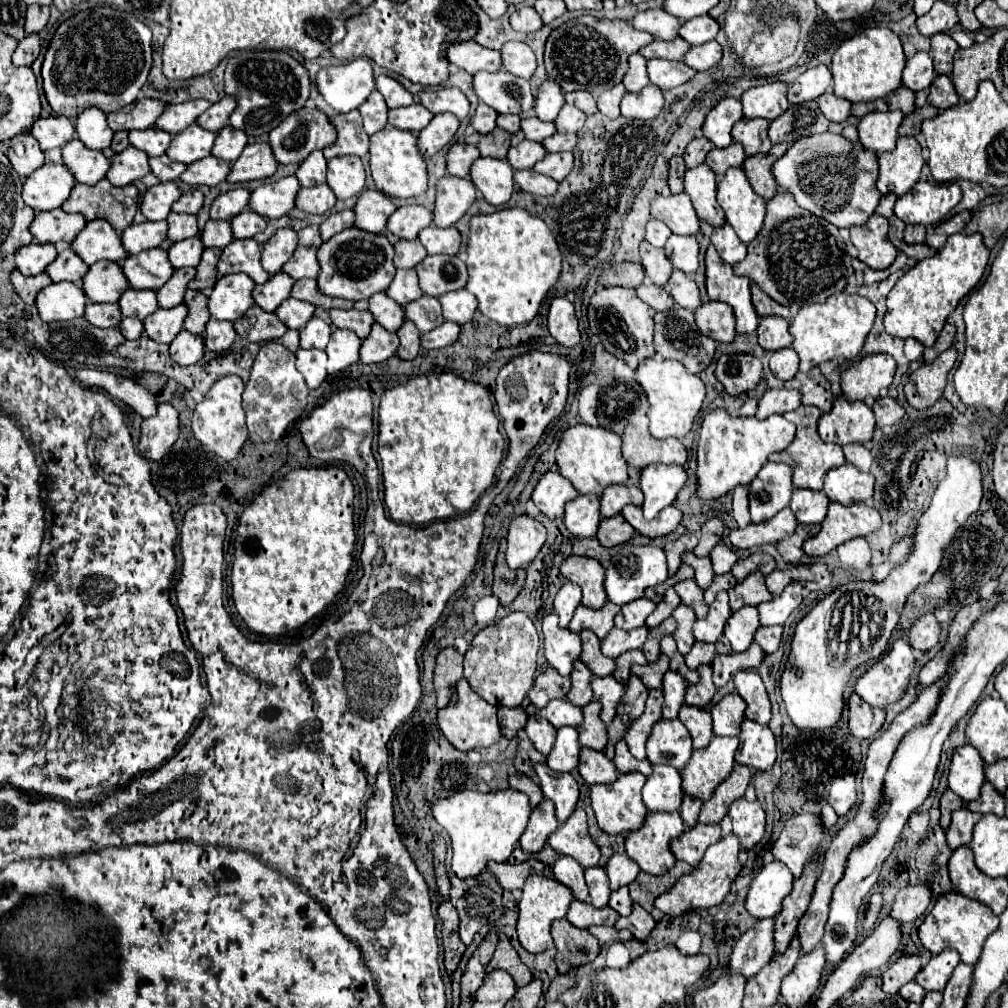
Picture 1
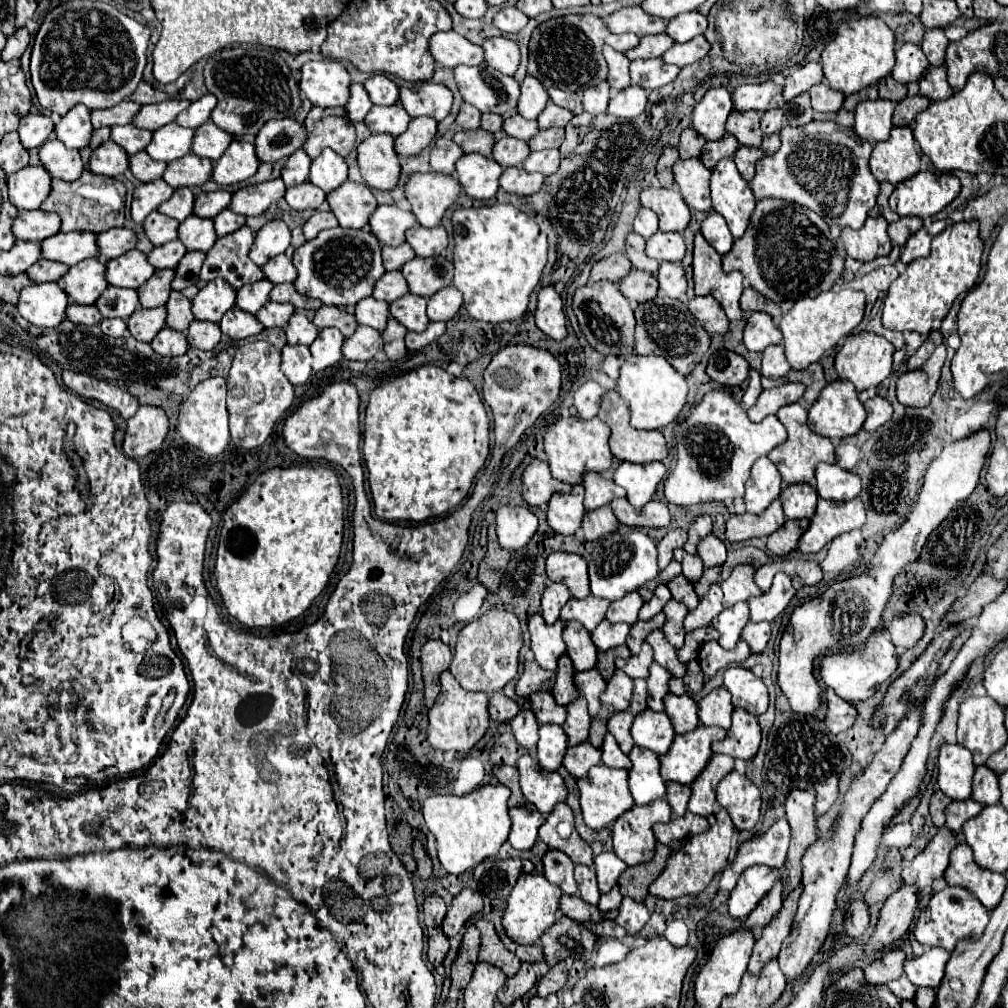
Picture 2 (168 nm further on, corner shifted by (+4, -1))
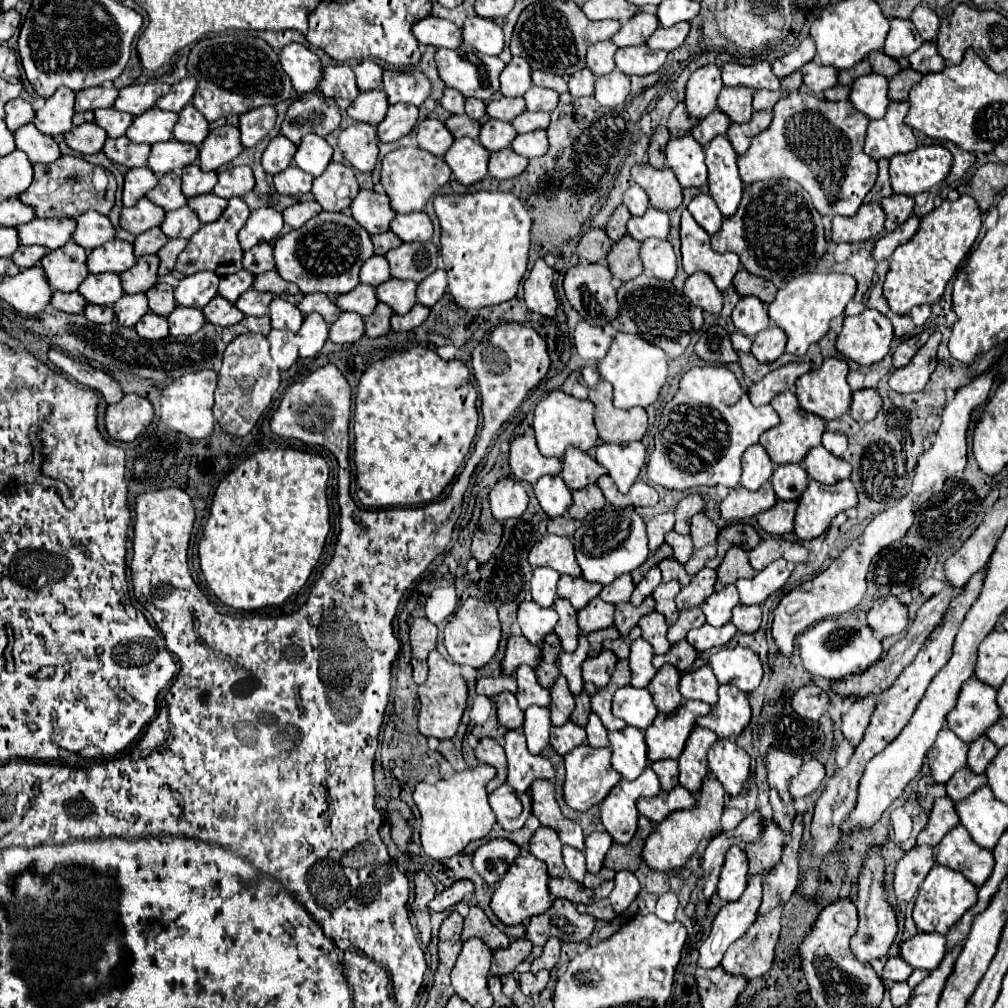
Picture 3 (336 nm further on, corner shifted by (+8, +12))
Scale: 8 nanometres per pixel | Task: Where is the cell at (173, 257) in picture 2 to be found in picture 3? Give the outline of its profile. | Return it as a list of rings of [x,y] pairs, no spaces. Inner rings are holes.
[[[156,226],[150,228],[144,234],[138,234],[134,240],[134,252],[136,256],[146,256],[146,254],[158,254],[158,250],[168,242],[168,236],[164,236],[164,232]]]

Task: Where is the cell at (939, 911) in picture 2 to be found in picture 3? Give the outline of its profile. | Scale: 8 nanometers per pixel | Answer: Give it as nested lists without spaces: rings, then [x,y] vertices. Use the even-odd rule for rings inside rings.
[[[934,864],[934,868],[930,870],[930,874],[926,876],[926,880],[922,882],[922,886],[918,890],[912,918],[918,926],[918,930],[922,930],[922,932],[946,934],[950,930],[950,926],[956,924],[956,920],[960,920],[960,916],[976,904],[976,900],[978,900],[978,890],[960,872]]]

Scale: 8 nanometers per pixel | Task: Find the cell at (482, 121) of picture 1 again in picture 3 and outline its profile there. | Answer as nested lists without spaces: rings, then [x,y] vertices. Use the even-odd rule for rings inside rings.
[[[446,88],[440,104],[442,104],[444,110],[448,110],[452,114],[464,114],[464,102],[466,102],[466,98],[460,92],[456,92],[452,88]]]

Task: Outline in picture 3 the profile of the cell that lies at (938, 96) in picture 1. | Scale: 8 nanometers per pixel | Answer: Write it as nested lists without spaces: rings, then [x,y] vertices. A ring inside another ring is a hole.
[[[924,42],[916,52],[912,52],[912,56],[908,56],[912,68],[920,74],[928,74],[928,72],[942,72],[946,68],[944,58],[938,54],[938,48],[934,42]]]

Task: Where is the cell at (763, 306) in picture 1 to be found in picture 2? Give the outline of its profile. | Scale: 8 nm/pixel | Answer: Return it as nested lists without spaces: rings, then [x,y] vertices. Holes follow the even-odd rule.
[[[746,287],[742,291],[742,297],[740,297],[740,307],[742,311],[750,313],[750,311],[764,311],[772,317],[780,317],[782,315],[782,309],[780,309],[780,303],[774,303],[770,299],[766,299],[764,295],[760,295],[758,291],[754,291],[752,287]]]

